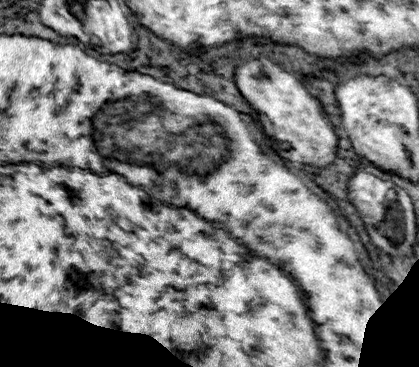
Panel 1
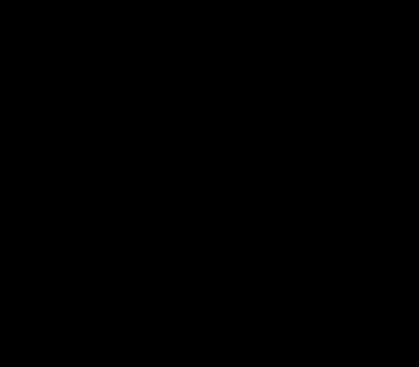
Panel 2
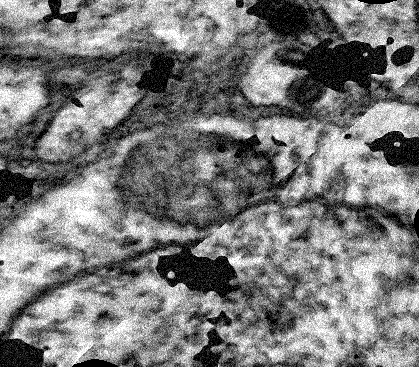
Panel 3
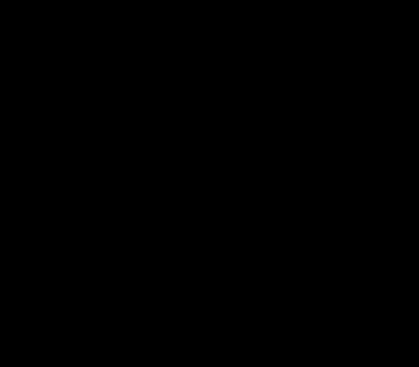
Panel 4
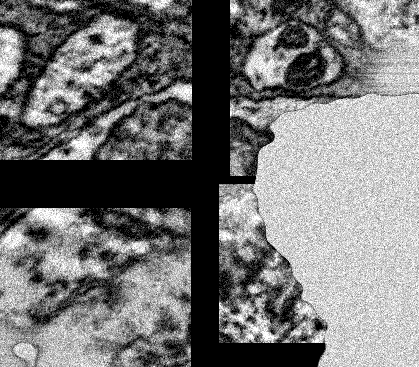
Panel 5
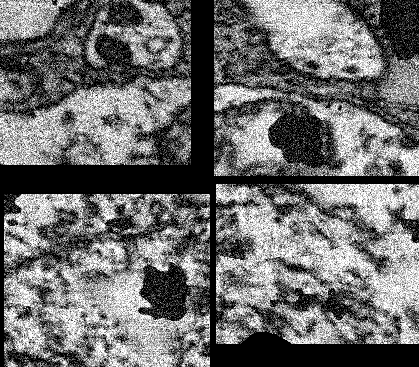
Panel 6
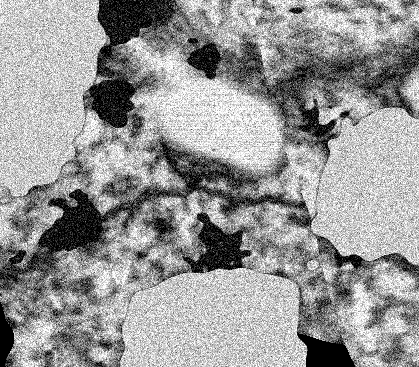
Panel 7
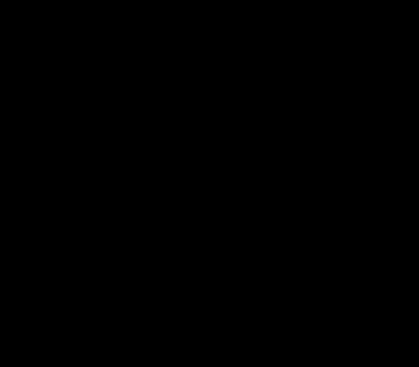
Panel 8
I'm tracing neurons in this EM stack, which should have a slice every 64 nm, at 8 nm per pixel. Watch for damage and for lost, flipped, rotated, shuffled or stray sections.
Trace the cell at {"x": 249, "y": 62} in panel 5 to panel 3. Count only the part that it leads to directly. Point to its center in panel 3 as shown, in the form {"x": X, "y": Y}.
{"x": 290, "y": 75}

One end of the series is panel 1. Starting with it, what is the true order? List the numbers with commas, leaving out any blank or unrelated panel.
1, 7, 3, 5, 6

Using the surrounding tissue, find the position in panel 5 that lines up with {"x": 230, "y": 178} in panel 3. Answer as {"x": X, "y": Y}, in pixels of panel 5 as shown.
{"x": 234, "y": 155}

